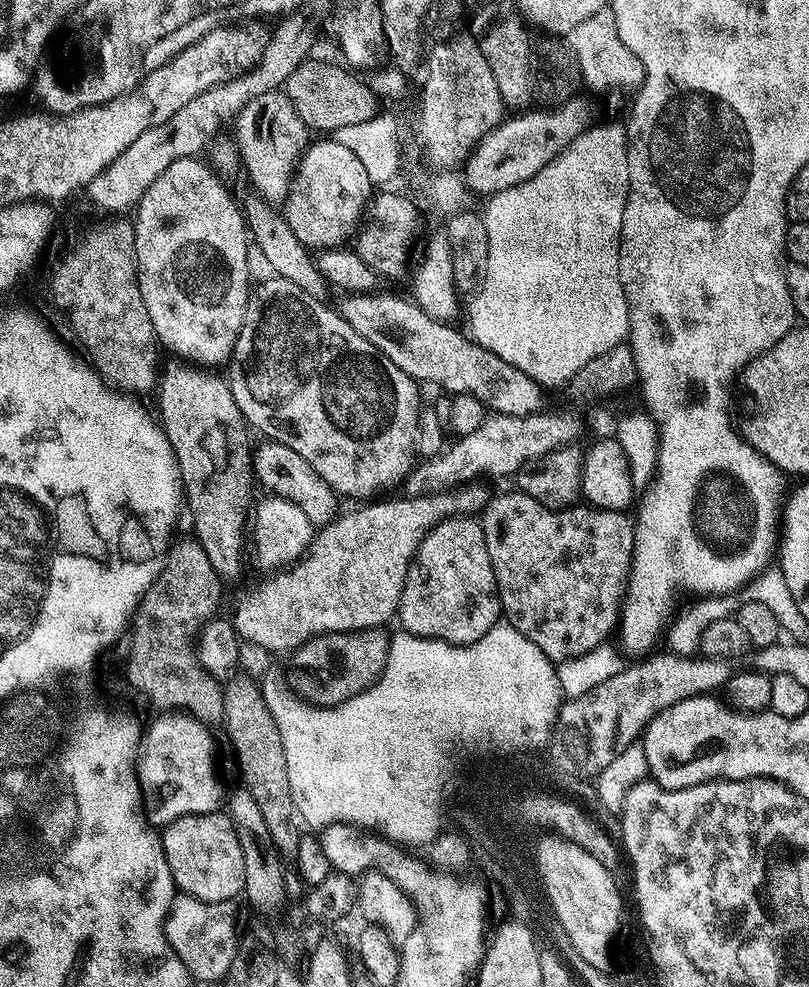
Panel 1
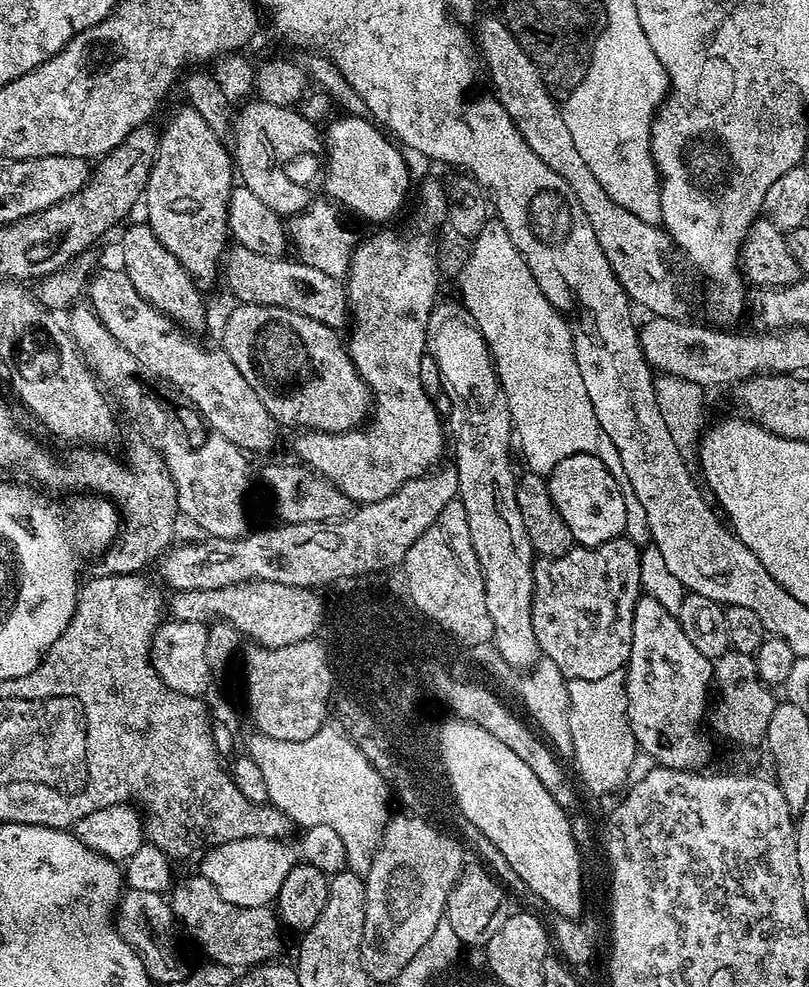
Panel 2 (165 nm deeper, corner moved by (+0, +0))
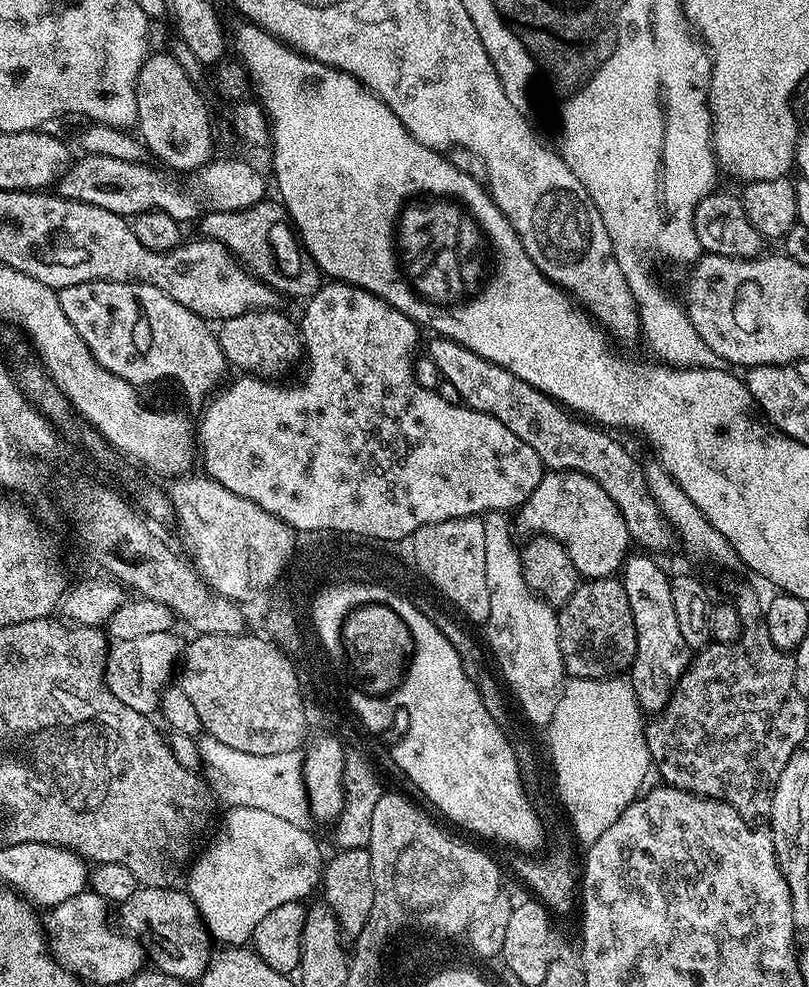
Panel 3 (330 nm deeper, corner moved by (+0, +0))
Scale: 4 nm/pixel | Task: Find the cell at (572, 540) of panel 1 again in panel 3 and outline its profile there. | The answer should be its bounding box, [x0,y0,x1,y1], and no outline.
[556,576,638,680]

